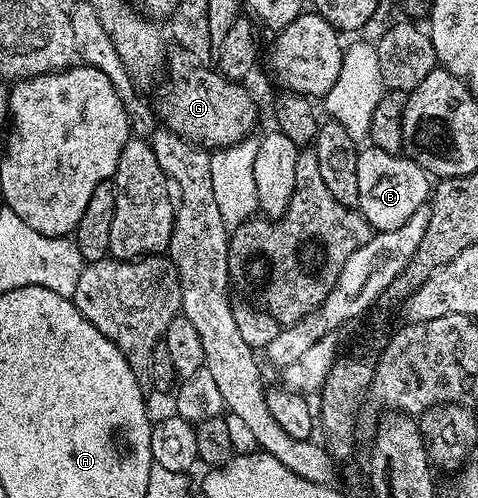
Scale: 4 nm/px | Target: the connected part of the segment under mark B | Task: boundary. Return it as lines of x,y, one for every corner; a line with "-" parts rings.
375,146
361,151
358,158
358,211
376,232
398,230
414,210
425,207
429,196
428,173
407,156

